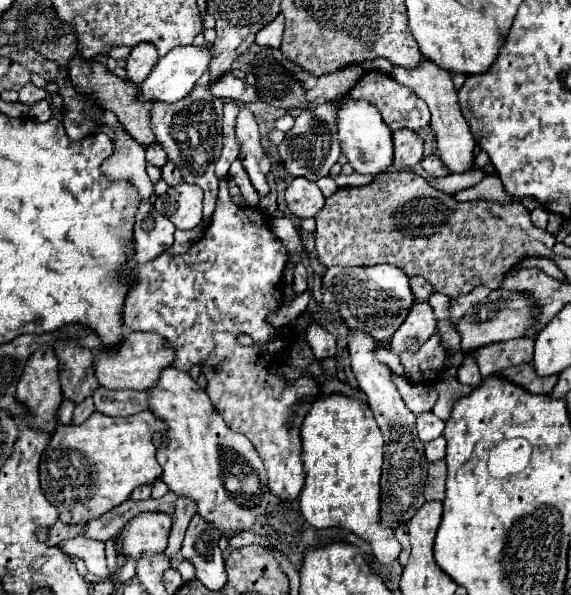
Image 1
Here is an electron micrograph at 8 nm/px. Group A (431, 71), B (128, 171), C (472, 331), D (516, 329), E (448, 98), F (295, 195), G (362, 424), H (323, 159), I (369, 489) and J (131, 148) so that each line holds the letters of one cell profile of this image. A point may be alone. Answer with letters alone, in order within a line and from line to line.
A E
B J
C D
F
G I
H

